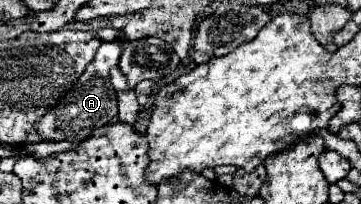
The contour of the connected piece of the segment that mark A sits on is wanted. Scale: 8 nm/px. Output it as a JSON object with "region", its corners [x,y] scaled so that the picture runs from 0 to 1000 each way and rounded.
{"region":[[[330,201],[280,211],[280,230],[263,260],[263,289],[252,299],[252,319],[241,319],[241,338],[197,426],[197,446],[152,515],[147,544],[130,544],[125,574],[114,574],[97,603],[97,642],[119,672],[119,691],[224,701],[247,672],[252,642],[307,603],[324,574],[324,456],[302,397],[302,338],[324,319],[330,260],[341,250],[335,230],[341,221],[330,221]]]}

